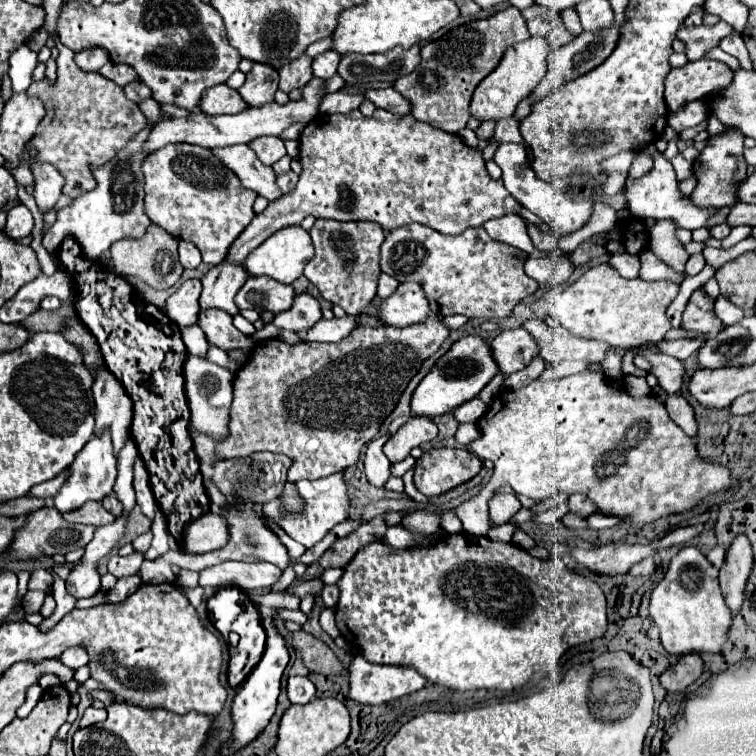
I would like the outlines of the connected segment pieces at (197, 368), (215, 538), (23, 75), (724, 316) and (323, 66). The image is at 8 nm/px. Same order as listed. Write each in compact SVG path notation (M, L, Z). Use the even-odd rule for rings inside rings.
M187 356L183 364L185 372L185 392L187 392L187 402L191 410L191 426L193 430L213 438L215 442L225 440L229 436L229 408L233 402L233 374L205 358L197 356Z
M205 512L205 516L199 516L185 528L183 550L189 554L205 554L225 546L227 538L227 522L219 514Z
M19 46L9 56L9 76L13 80L13 92L25 92L31 86L31 72L37 66L37 54L27 46Z
M725 296L715 298L715 314L717 314L717 318L723 320L725 326L735 324L737 320L743 318L743 310L739 310L739 308L737 308L731 300L727 300Z
M331 50L319 54L319 56L313 60L313 76L315 76L315 78L321 78L321 80L327 80L327 78L335 76L339 60L341 60L341 56L339 56L337 52L331 52Z

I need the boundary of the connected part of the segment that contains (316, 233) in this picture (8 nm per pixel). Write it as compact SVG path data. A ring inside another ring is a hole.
M315 220L309 230L315 256L305 266L305 278L315 284L325 300L339 304L347 314L361 314L377 294L379 276L379 246L385 240L385 230L375 222L337 222Z

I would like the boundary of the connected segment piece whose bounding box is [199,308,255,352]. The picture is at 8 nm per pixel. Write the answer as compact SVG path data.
M217 308L203 310L199 314L199 328L205 332L205 338L209 340L209 344L225 352L231 352L231 350L251 352L255 346L255 340L251 336L241 334L233 326L233 318Z

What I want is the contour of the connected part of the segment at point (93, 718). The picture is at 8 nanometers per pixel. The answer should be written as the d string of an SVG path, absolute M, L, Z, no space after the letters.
M87 708L85 714L81 716L81 728L87 728L87 726L93 726L97 722L103 722L107 718L107 712L105 710L97 710L97 708Z

